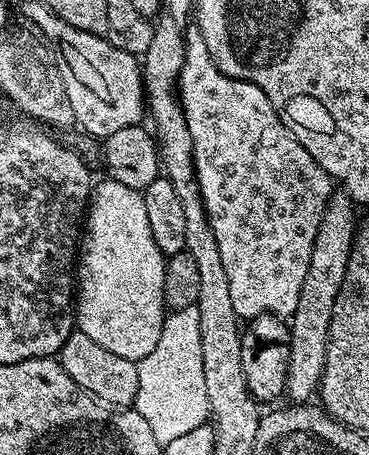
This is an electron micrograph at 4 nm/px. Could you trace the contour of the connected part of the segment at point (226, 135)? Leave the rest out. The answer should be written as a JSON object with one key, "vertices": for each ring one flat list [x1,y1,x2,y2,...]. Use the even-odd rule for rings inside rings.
{"vertices":[[194,26,188,29,189,32,185,31,182,36,184,65,179,77,179,102,193,139,196,180,209,226,217,239,222,267,229,282,230,300,237,317,244,319,245,316,248,322,267,312,291,318,298,306,302,278,306,278,306,266,310,266,314,238,322,222,324,207,334,190,334,181,284,129,274,106,270,106,270,98,266,98,258,86,222,74,210,58,200,31]]}

